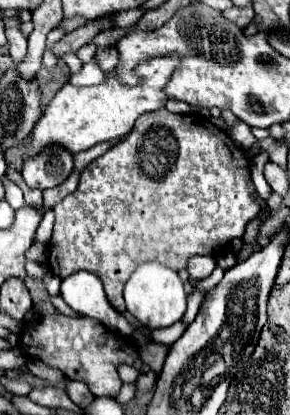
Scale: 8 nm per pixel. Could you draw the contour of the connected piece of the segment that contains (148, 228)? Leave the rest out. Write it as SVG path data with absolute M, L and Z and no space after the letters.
M158 109L140 115L128 139L94 159L82 171L78 189L64 197L52 211L56 223L48 243L50 271L60 279L76 271L98 275L110 305L116 311L124 311L122 289L136 265L158 261L180 271L188 267L188 259L194 255L216 255L232 239L242 239L246 225L260 213L260 203L246 151L236 147L222 129L216 129L202 115L178 115Z

